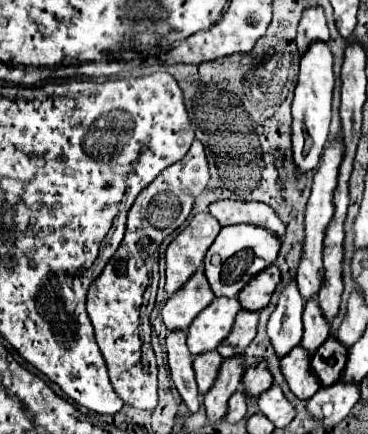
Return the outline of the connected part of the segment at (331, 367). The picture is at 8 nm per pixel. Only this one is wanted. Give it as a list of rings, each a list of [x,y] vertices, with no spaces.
[[[332,335],[316,349],[312,355],[312,369],[324,387],[340,379],[340,373],[346,367],[346,357],[348,349]]]

